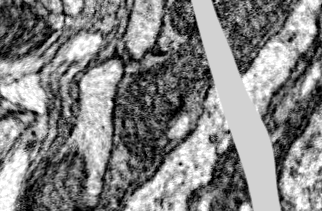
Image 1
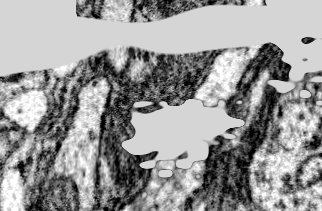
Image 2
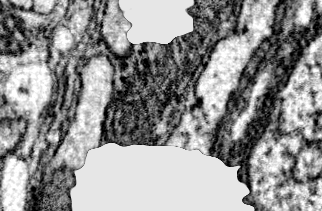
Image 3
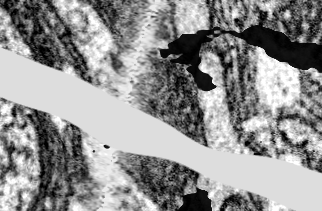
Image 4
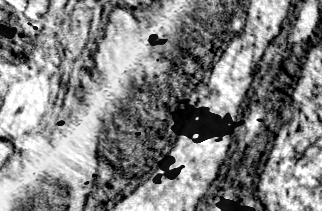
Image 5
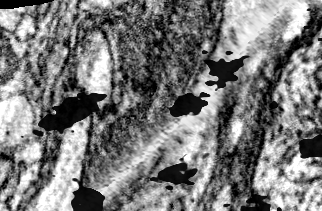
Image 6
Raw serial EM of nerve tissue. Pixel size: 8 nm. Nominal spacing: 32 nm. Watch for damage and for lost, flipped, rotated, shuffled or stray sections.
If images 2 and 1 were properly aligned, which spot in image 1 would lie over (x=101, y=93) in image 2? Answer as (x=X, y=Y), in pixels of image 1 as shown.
(x=109, y=82)

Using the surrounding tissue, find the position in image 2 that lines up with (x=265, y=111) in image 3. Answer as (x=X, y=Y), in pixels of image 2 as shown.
(x=264, y=121)

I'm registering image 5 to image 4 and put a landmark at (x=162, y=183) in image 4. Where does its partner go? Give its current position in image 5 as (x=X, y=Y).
(x=134, y=166)

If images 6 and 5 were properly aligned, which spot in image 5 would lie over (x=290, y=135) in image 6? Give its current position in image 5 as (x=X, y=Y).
(x=308, y=135)

